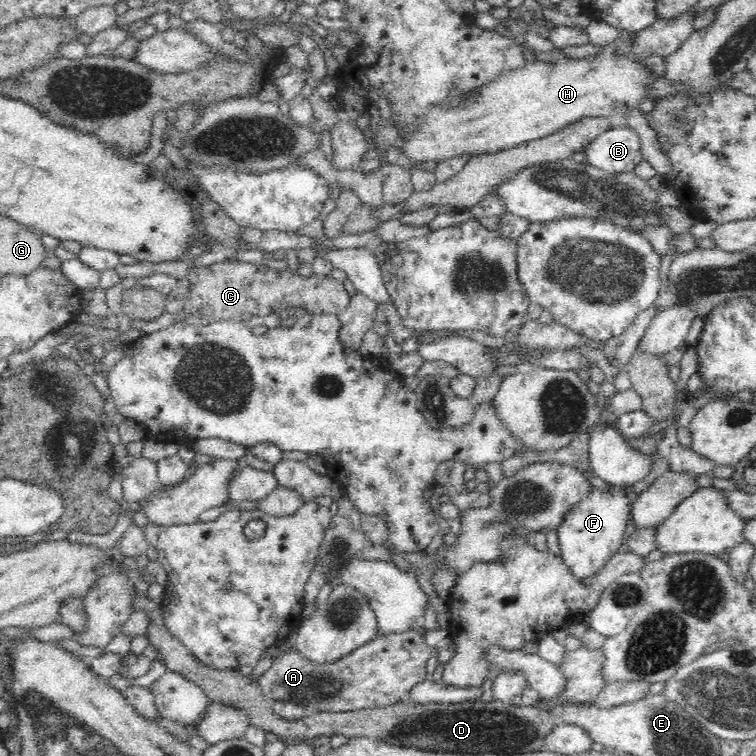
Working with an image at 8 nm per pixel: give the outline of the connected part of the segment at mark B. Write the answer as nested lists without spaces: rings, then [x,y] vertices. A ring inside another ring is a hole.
[[[634,127],[610,129],[588,144],[586,162],[608,173],[633,172],[642,162],[640,133]]]

